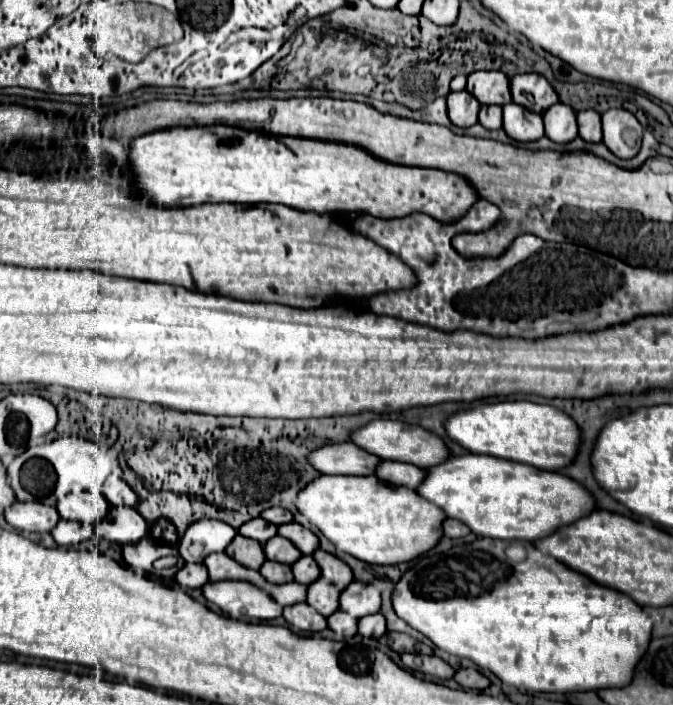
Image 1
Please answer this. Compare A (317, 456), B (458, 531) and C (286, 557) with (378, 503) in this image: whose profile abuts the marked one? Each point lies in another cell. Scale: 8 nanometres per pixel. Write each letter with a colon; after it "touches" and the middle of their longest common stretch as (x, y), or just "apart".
A: touches (347, 474)
B: touches (441, 526)
C: apart

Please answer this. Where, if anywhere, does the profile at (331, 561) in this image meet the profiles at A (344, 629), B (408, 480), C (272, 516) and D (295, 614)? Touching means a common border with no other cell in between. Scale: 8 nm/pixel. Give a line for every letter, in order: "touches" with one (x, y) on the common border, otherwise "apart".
A: apart
B: apart
C: apart
D: apart

